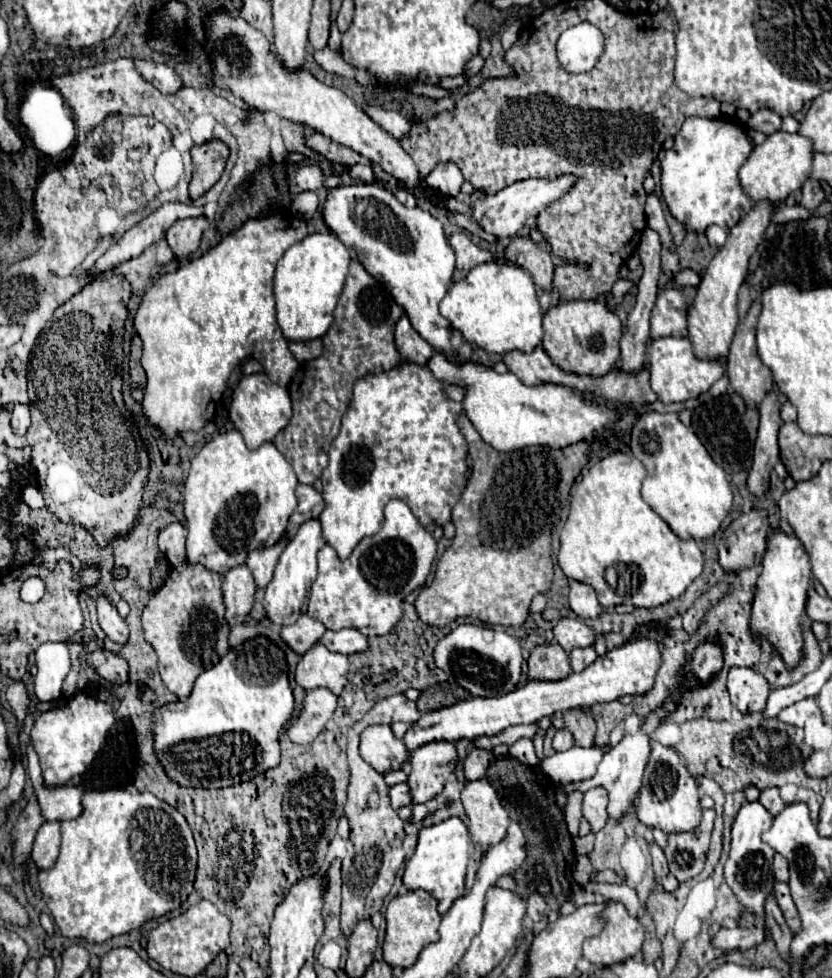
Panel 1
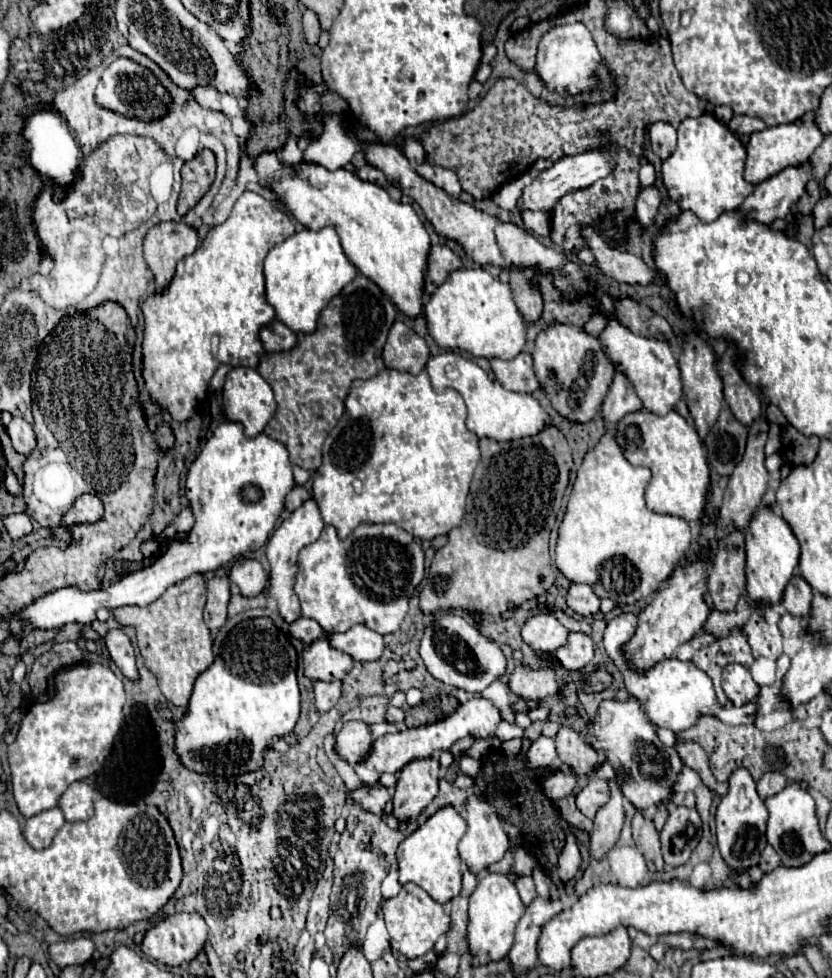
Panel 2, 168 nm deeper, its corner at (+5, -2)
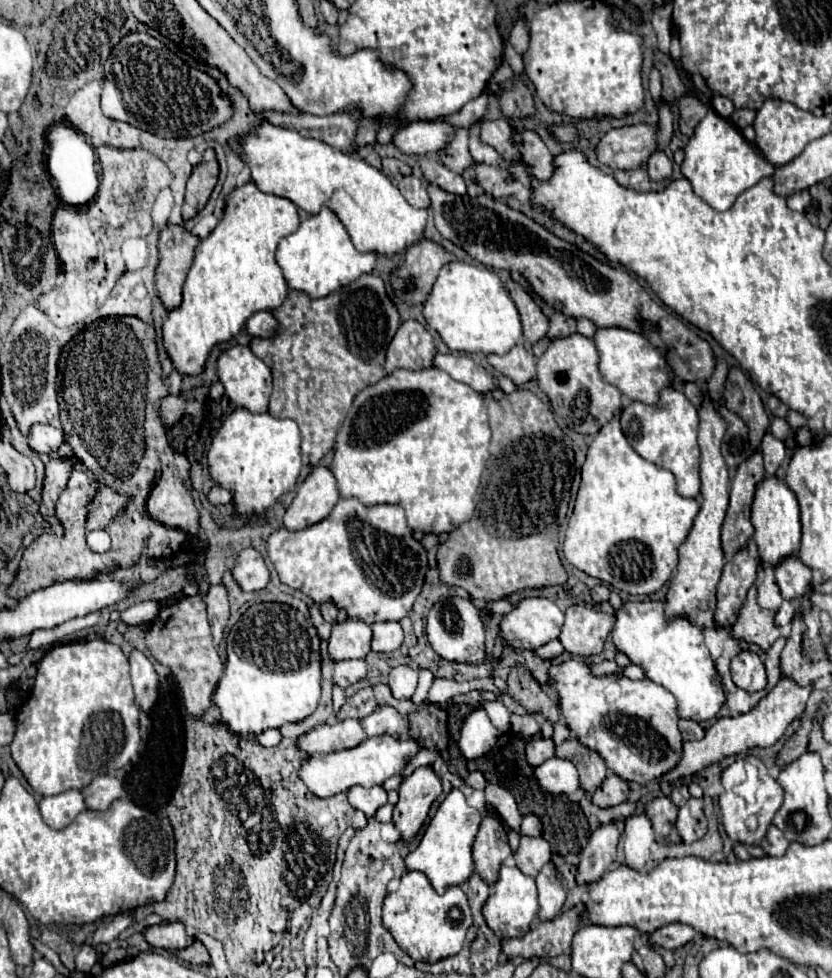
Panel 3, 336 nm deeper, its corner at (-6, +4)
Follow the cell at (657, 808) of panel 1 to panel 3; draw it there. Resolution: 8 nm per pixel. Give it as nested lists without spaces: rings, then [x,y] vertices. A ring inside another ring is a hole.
[[[579,658],[553,664],[549,680],[557,692],[557,704],[565,724],[577,740],[595,750],[623,780],[645,784],[663,776],[681,760],[681,734],[677,730],[677,702],[653,680],[629,680],[613,674],[593,676],[591,666]]]

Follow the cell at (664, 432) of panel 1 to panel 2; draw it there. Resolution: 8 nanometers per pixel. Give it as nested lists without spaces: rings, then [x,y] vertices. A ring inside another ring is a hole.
[[[646,410],[626,414],[618,422],[616,442],[622,446],[624,456],[634,466],[652,470],[646,486],[646,506],[658,514],[672,514],[676,518],[700,520],[706,514],[710,494],[710,470],[696,430],[676,412],[658,416]]]

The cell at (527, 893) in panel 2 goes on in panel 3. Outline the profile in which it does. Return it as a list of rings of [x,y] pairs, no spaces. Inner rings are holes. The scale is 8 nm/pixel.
[[[521,836],[519,848],[513,854],[517,868],[527,874],[527,876],[537,876],[539,870],[543,868],[543,864],[547,864],[551,860],[551,850],[547,840],[543,838],[529,838],[529,836]]]

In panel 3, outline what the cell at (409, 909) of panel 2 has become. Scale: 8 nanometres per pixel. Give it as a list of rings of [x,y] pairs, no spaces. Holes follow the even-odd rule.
[[[405,872],[399,880],[399,888],[389,892],[383,902],[383,926],[391,932],[397,946],[413,960],[439,962],[453,956],[463,948],[465,932],[471,926],[471,910],[467,896],[459,886],[451,886],[445,894],[437,894],[423,872]]]

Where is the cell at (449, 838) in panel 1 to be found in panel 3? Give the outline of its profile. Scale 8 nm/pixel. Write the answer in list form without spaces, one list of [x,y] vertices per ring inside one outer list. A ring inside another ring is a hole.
[[[453,788],[447,794],[447,798],[441,802],[437,814],[431,818],[419,846],[405,858],[407,868],[423,872],[439,894],[443,894],[451,886],[459,886],[461,882],[469,880],[469,876],[473,874],[471,848],[473,848],[473,840],[479,830],[481,818],[483,818],[481,812],[467,804],[463,792]]]

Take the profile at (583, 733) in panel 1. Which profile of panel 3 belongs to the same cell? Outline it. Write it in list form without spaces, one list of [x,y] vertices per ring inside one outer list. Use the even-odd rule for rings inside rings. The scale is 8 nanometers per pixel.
[[[569,738],[561,746],[557,746],[555,758],[565,758],[575,764],[575,768],[579,770],[579,786],[587,794],[595,792],[595,788],[599,788],[599,784],[605,780],[607,766],[603,758],[587,746],[579,744],[575,738]]]

